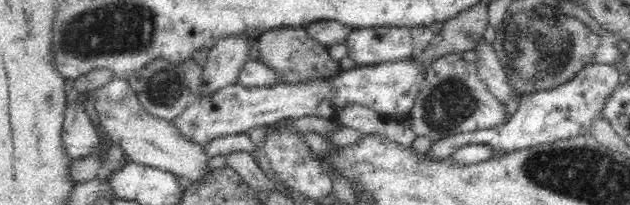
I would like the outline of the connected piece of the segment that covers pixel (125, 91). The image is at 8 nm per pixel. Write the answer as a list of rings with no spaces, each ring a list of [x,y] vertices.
[[[115,76],[108,84],[92,91],[91,96],[100,117],[101,132],[122,148],[129,161],[170,172],[184,188],[204,183],[204,178],[212,172],[213,169],[208,165],[211,158],[204,150],[204,145],[182,135],[172,120],[146,111],[128,79]]]

